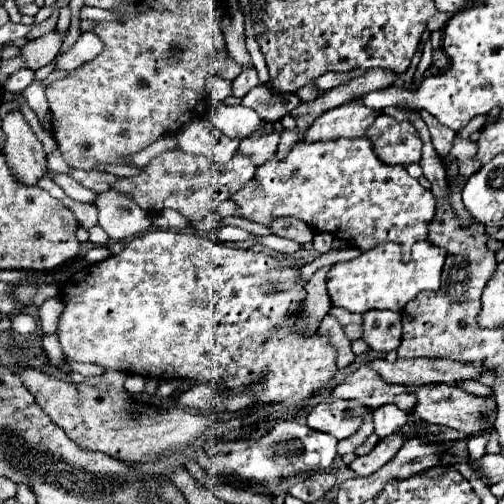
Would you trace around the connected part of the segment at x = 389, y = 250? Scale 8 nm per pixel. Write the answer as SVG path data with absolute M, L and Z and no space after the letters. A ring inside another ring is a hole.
M427 240L413 246L411 262L401 260L399 244L379 244L379 248L371 248L361 252L357 258L349 262L339 262L329 270L329 296L331 304L345 308L349 312L369 312L369 310L393 310L401 312L403 306L413 300L423 290L439 290L441 286L441 270L447 252L443 248L431 246Z

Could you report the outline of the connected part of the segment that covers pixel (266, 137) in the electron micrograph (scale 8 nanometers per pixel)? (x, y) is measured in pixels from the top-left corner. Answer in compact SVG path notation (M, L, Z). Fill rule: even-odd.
M255 132L253 136L247 136L241 140L239 152L245 156L251 156L255 164L263 164L277 152L277 144L279 144L277 132L269 132L269 134Z

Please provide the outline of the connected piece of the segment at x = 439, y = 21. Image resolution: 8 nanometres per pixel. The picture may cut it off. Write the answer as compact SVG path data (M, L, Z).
M437 12L437 14L431 16L431 20L427 22L427 28L429 28L431 32L435 32L435 30L443 30L445 24L449 22L449 18L451 18L451 14L447 14L447 12Z

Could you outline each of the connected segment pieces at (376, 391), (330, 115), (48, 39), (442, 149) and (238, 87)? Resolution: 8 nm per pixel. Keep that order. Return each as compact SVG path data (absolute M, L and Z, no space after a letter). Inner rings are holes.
M361 366L353 374L349 374L343 384L331 390L331 396L357 400L373 410L383 404L395 404L409 414L413 412L415 402L417 402L417 396L407 392L405 386L387 384L375 370L367 366Z
M363 98L351 100L339 108L333 108L319 116L305 134L305 142L319 142L327 138L359 138L365 136L369 124L381 114L381 110L367 108Z
M51 32L37 40L27 42L21 48L21 58L25 60L25 68L35 72L35 70L51 64L59 54L61 44L63 44L63 36L59 36L57 32Z
M419 110L419 114L421 114L421 118L425 120L425 124L429 126L431 140L433 140L435 150L439 152L439 156L441 156L441 158L449 156L449 150L451 150L451 142L453 142L453 138L455 138L455 132L451 132L451 128L447 128L447 126L439 124L439 120L435 120L429 112Z
M243 68L243 72L233 80L233 96L243 98L251 88L255 88L259 84L257 80L257 72L255 68Z

